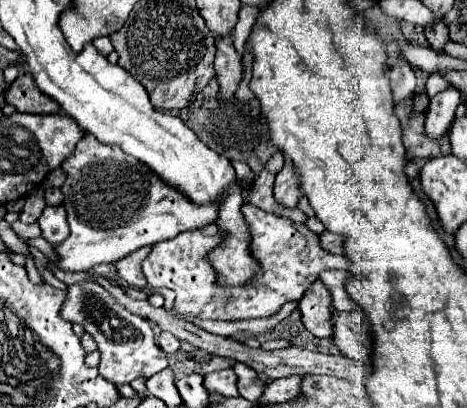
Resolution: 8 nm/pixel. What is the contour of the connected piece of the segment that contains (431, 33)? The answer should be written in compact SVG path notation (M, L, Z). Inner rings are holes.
M444 22L428 24L428 26L424 26L424 32L426 32L426 38L430 42L430 46L438 48L438 50L442 50L444 44L450 40L448 28Z

